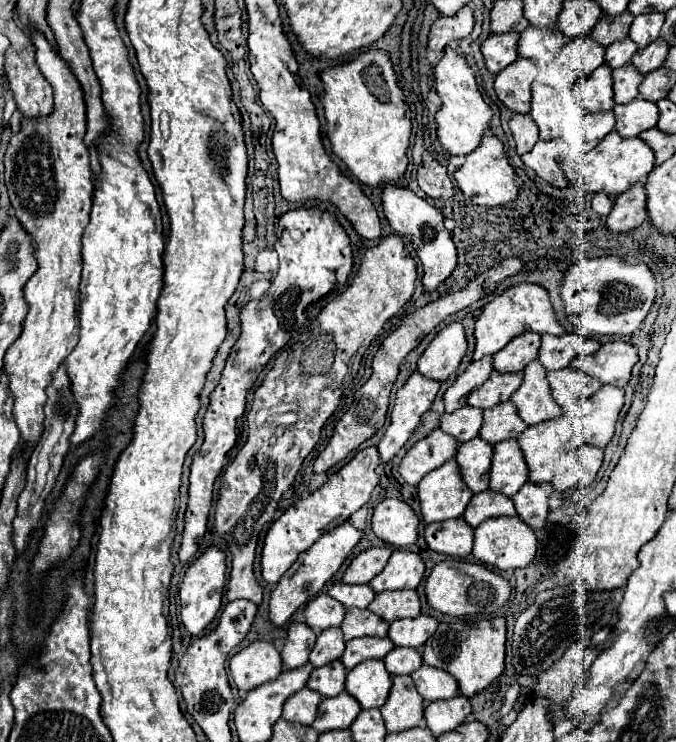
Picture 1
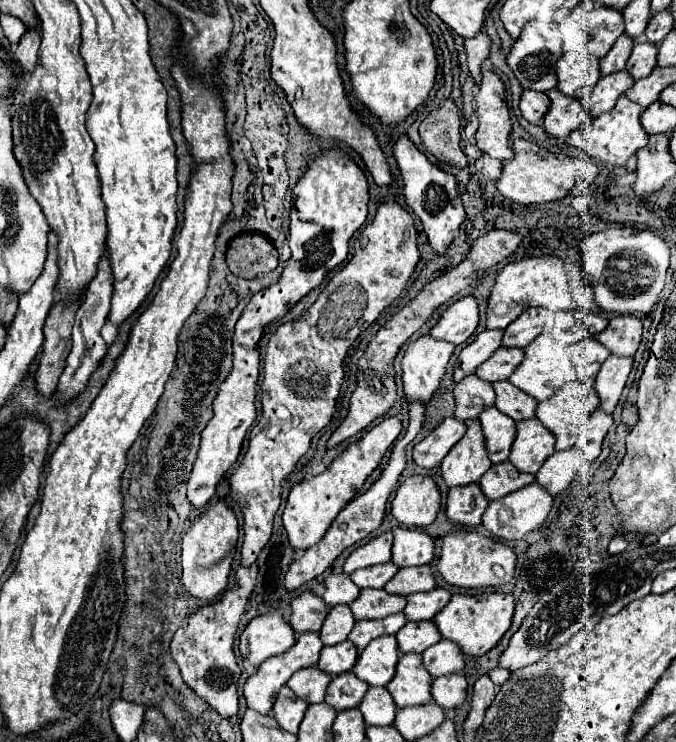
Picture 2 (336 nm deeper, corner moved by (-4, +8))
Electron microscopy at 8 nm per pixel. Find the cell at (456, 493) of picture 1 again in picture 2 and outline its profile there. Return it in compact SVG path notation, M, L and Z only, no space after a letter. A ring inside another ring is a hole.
M467 420L465 436L455 444L441 464L441 476L447 486L463 486L479 482L479 478L489 470L491 460L485 448L485 436L481 432L479 420Z

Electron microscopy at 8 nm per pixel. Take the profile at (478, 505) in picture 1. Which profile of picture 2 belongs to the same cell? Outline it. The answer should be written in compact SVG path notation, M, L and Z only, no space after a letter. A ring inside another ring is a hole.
M509 460L501 462L501 464L493 464L479 480L481 490L485 492L485 496L489 500L497 500L503 498L527 484L531 484L535 480L533 474L525 474L519 472Z

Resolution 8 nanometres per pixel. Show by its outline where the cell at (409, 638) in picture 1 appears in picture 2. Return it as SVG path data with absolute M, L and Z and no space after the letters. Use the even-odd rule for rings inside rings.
M435 588L429 592L415 592L407 596L405 616L407 620L433 620L433 616L447 606L451 592L447 588Z

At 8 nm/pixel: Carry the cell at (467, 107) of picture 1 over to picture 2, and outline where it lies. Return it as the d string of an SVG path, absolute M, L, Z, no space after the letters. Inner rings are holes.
M483 70L483 82L479 86L477 102L477 118L479 130L475 134L477 146L481 152L489 154L497 160L511 160L513 150L509 144L511 134L511 116L505 102L505 86L501 78L489 70Z

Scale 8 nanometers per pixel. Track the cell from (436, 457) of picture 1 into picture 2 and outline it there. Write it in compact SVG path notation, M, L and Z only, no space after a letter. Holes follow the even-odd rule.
M445 418L427 438L413 448L413 460L421 468L435 468L447 452L463 438L467 426L457 418Z

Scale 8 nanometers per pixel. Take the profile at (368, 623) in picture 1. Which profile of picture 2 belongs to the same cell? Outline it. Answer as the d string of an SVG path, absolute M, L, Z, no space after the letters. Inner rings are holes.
M363 588L357 600L351 604L355 620L373 620L373 618L385 618L397 612L403 612L407 600L403 596L387 594L385 590L373 590Z

